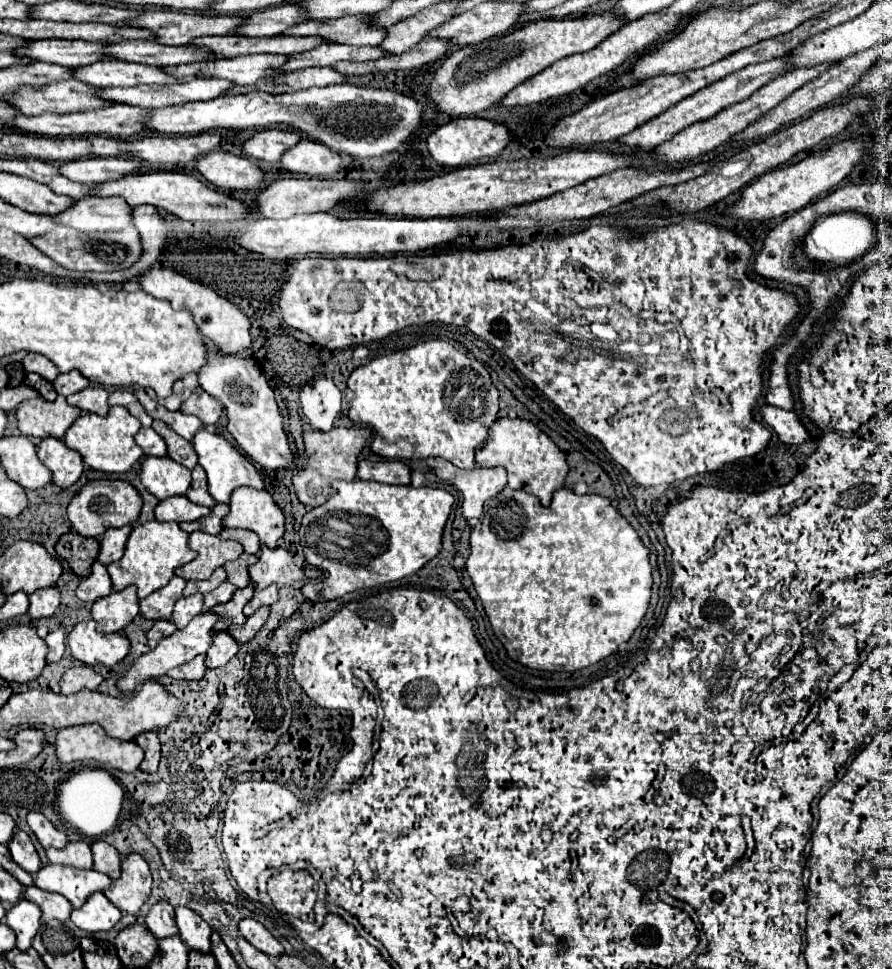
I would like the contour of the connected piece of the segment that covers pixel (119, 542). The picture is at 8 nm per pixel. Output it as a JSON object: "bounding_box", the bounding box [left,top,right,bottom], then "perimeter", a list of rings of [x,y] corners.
{"bounding_box":[98,524,132,564],"perimeter":[[[132,524],[122,526],[122,528],[108,528],[104,532],[104,536],[100,538],[100,554],[98,560],[102,564],[112,564],[116,560],[120,560],[124,556],[124,548],[126,548],[126,540],[132,532]]]}

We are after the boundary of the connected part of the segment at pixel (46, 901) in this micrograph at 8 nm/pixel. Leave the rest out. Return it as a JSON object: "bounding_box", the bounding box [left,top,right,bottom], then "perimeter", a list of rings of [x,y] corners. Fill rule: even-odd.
{"bounding_box":[24,886,72,922],"perimeter":[[[36,886],[26,888],[24,898],[38,904],[42,910],[42,922],[50,922],[50,920],[58,920],[58,922],[66,922],[72,914],[72,904],[60,896],[60,894],[52,894],[46,890],[40,890]]]}

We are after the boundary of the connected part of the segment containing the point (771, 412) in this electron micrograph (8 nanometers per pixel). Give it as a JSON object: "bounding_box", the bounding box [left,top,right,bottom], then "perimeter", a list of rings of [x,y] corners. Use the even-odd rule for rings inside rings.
{"bounding_box":[762,406,810,444],"perimeter":[[[764,406],[762,418],[770,426],[770,430],[778,434],[778,438],[784,444],[804,444],[810,438],[810,432],[800,422],[798,414],[790,410],[782,410],[776,406]]]}

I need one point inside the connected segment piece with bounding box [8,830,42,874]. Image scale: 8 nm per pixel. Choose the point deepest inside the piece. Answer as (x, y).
(22, 850)

